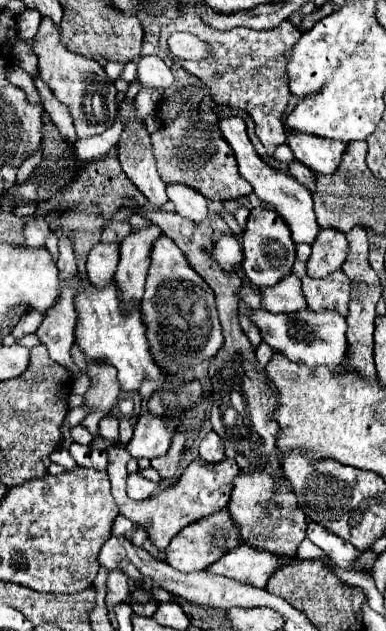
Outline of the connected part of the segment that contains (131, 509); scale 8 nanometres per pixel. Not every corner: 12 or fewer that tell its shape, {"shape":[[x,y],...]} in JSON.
{"shape":[[124,446],[108,476],[120,514],[158,550],[188,524],[230,502],[236,462],[196,458],[180,480],[136,502],[126,494]]}

